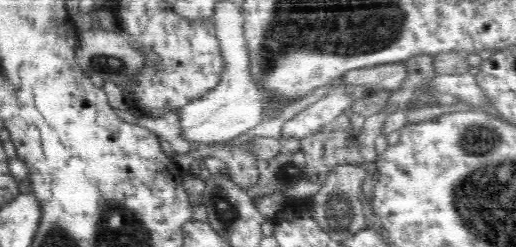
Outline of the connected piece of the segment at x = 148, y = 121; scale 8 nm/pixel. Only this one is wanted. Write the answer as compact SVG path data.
M112 108L116 115L126 123L140 126L154 132L159 138L162 137L168 141L177 154L188 153L193 147L192 143L186 141L182 135L182 128L179 123L179 109L173 109L167 112L163 117L153 117L146 113L141 113L138 118L135 117L134 111L130 109L121 110Z

